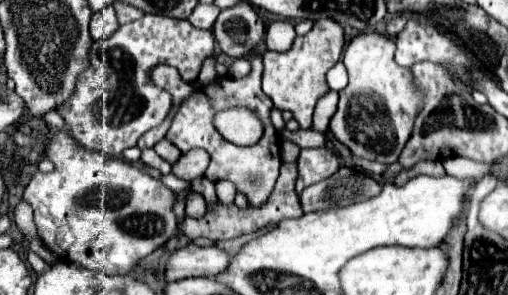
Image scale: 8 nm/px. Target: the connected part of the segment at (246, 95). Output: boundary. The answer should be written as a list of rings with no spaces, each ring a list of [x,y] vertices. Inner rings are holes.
[[[254,50],[251,55],[251,72],[248,76],[244,76],[240,80],[230,78],[230,76],[216,78],[212,84],[202,86],[194,94],[190,94],[188,98],[184,98],[182,104],[180,104],[180,108],[178,108],[178,112],[174,114],[174,120],[172,120],[172,126],[170,126],[168,134],[166,134],[166,138],[174,146],[178,146],[182,154],[186,154],[192,148],[206,150],[210,154],[210,166],[206,168],[204,178],[208,178],[212,184],[218,184],[222,180],[228,180],[228,182],[232,182],[236,186],[236,190],[240,194],[244,194],[248,198],[248,204],[250,206],[262,206],[270,198],[270,194],[274,190],[274,184],[276,184],[278,170],[280,170],[282,160],[280,160],[278,134],[276,134],[276,130],[272,126],[272,120],[270,120],[270,112],[272,112],[274,104],[272,104],[272,100],[260,88],[262,68],[264,68],[262,54],[258,50]],[[236,104],[244,104],[248,108],[256,108],[258,116],[268,126],[268,132],[254,146],[246,146],[244,148],[244,146],[230,144],[212,126],[212,116],[220,108],[230,108],[230,106],[236,106]]]

